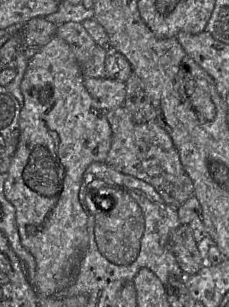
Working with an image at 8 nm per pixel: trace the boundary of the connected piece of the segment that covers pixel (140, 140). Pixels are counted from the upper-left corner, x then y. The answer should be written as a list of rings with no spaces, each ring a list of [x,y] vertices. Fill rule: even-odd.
[[[123,105],[108,110],[106,118],[112,131],[112,143],[105,161],[107,165],[152,185],[163,201],[175,209],[194,195],[193,183],[181,164],[172,138],[156,120],[136,123]]]

